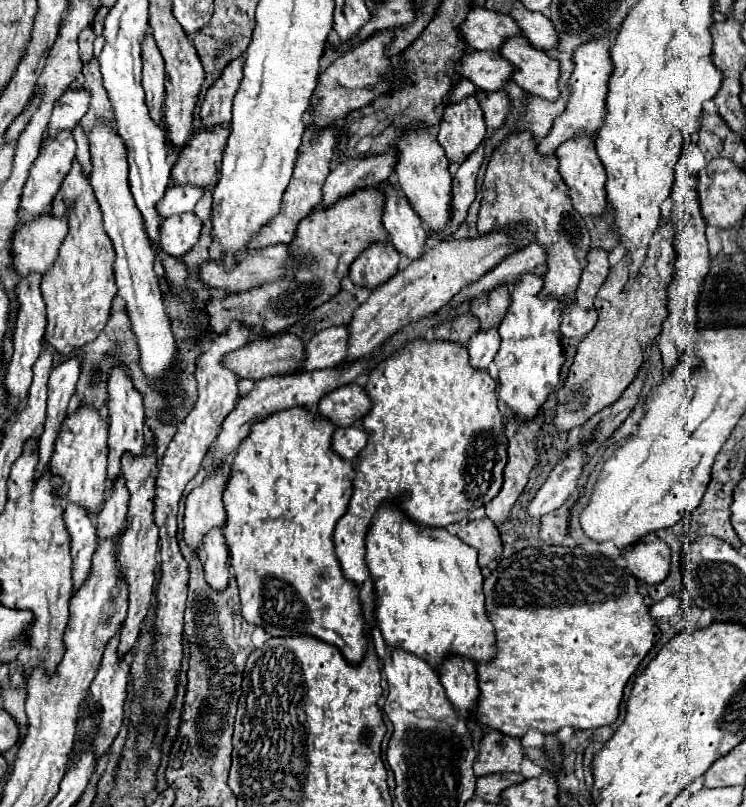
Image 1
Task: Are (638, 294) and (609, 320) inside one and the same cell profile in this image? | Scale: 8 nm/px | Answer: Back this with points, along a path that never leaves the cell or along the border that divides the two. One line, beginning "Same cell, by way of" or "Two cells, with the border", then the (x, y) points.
Same cell, by way of (627, 313)

